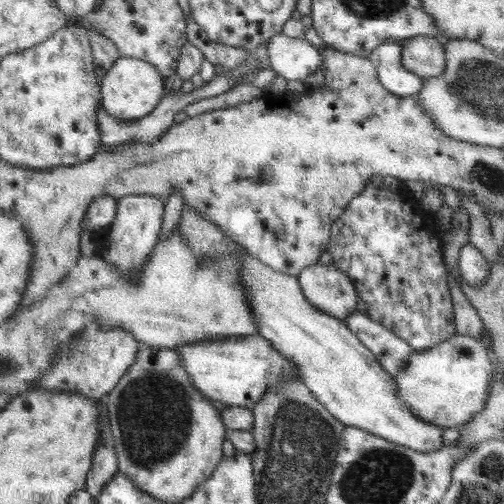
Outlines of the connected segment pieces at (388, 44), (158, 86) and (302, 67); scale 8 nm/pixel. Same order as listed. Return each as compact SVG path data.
M387 40L368 57L376 67L380 84L388 92L399 97L414 96L422 88L423 79L401 63L402 47L401 41Z
M120 57L113 68L100 78L102 109L112 118L125 123L148 117L166 94L163 77L154 63L134 57Z
M283 33L274 35L266 48L270 68L289 80L304 80L316 69L322 70L322 53L307 39L295 39Z

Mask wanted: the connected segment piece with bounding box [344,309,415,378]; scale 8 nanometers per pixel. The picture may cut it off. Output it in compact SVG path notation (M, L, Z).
M363 309L351 312L345 318L344 323L349 327L350 332L377 358L383 370L393 378L404 370L409 356L415 351L405 340L384 328L379 322L372 320Z

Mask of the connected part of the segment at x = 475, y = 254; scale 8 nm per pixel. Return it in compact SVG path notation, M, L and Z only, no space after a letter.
M468 243L461 248L458 262L461 278L466 285L479 287L489 279L489 263L474 245Z

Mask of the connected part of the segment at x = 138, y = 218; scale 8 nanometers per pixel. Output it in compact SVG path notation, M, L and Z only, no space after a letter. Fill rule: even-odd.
M128 195L118 198L117 214L112 224L104 226L95 234L96 255L117 266L121 274L135 276L149 259L159 240L165 201L154 195Z

